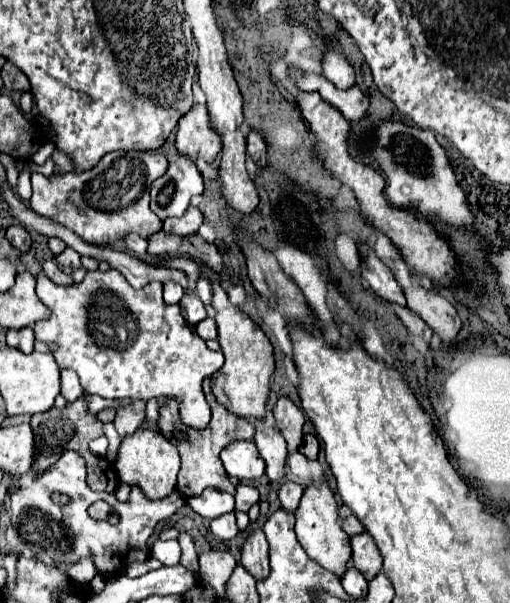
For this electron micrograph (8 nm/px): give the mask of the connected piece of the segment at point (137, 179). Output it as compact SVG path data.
M113 151L107 153L93 169L83 173L65 173L45 177L31 173L33 197L31 209L71 231L91 245L107 245L125 239L129 233L151 237L161 231L161 219L149 209L151 181L167 171L163 153L143 151Z

